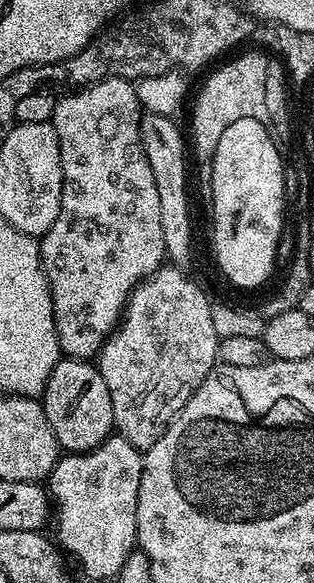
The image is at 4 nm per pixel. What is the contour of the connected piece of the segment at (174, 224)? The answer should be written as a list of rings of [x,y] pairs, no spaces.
[[[153,112],[143,115],[141,120],[141,144],[152,169],[156,192],[159,193],[160,226],[163,229],[166,258],[173,265],[187,265],[192,254],[192,220],[188,202],[188,144],[185,135],[168,117]]]

